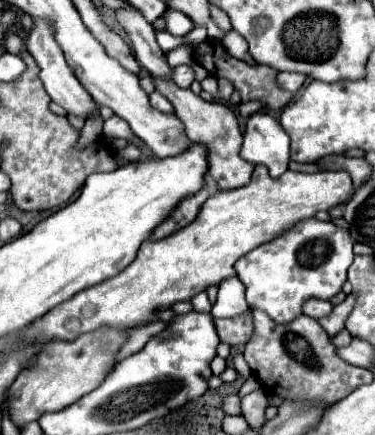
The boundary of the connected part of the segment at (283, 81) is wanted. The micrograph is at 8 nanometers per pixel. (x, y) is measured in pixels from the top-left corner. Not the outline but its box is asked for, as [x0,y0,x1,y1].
[277,73,305,93]

